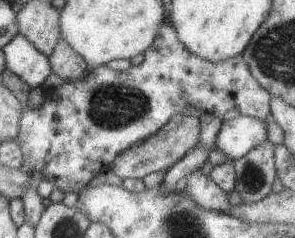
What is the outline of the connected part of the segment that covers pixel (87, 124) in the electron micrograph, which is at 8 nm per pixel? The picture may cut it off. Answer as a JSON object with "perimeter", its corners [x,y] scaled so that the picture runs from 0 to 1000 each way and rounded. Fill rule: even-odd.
{"perimeter":[[[556,88],[546,101],[525,189],[498,202],[488,231],[488,261],[471,277],[447,277],[437,298],[390,298],[359,273],[329,277],[305,290],[281,336],[220,345],[163,378],[132,445],[78,450],[54,592],[78,647],[81,702],[108,723],[136,723],[136,748],[180,765],[183,790],[220,815],[261,811],[329,727],[366,723],[417,630],[539,555],[593,479],[627,479],[668,500],[692,479],[719,479],[756,508],[820,483],[898,508],[915,479],[919,395],[858,328],[817,231],[756,261],[702,261],[661,227],[641,227],[607,172],[580,92]]]}

